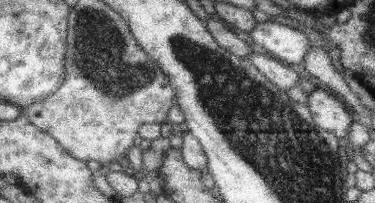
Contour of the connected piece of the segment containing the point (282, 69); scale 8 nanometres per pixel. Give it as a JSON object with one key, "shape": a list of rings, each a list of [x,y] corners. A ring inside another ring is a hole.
{"shape":[[[253,49],[248,53],[249,63],[252,63],[273,85],[283,91],[289,87],[298,85],[299,77],[297,73],[289,68],[289,65],[283,65],[275,58],[265,57],[265,54],[259,54],[259,50]]]}

